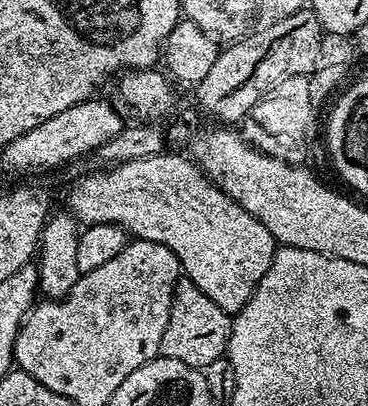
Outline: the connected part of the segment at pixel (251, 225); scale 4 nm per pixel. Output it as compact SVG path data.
M163 152L82 174L70 186L70 195L66 198L70 206L67 207L69 213L86 226L121 226L127 235L135 239L164 244L176 256L181 273L191 278L196 288L200 288L200 292L212 300L212 304L220 304L225 314L233 316L244 308L244 304L248 304L264 272L268 272L276 253L276 243L268 228L264 228L256 216L244 212L244 208L226 195L197 162L187 155L186 158L182 154Z

